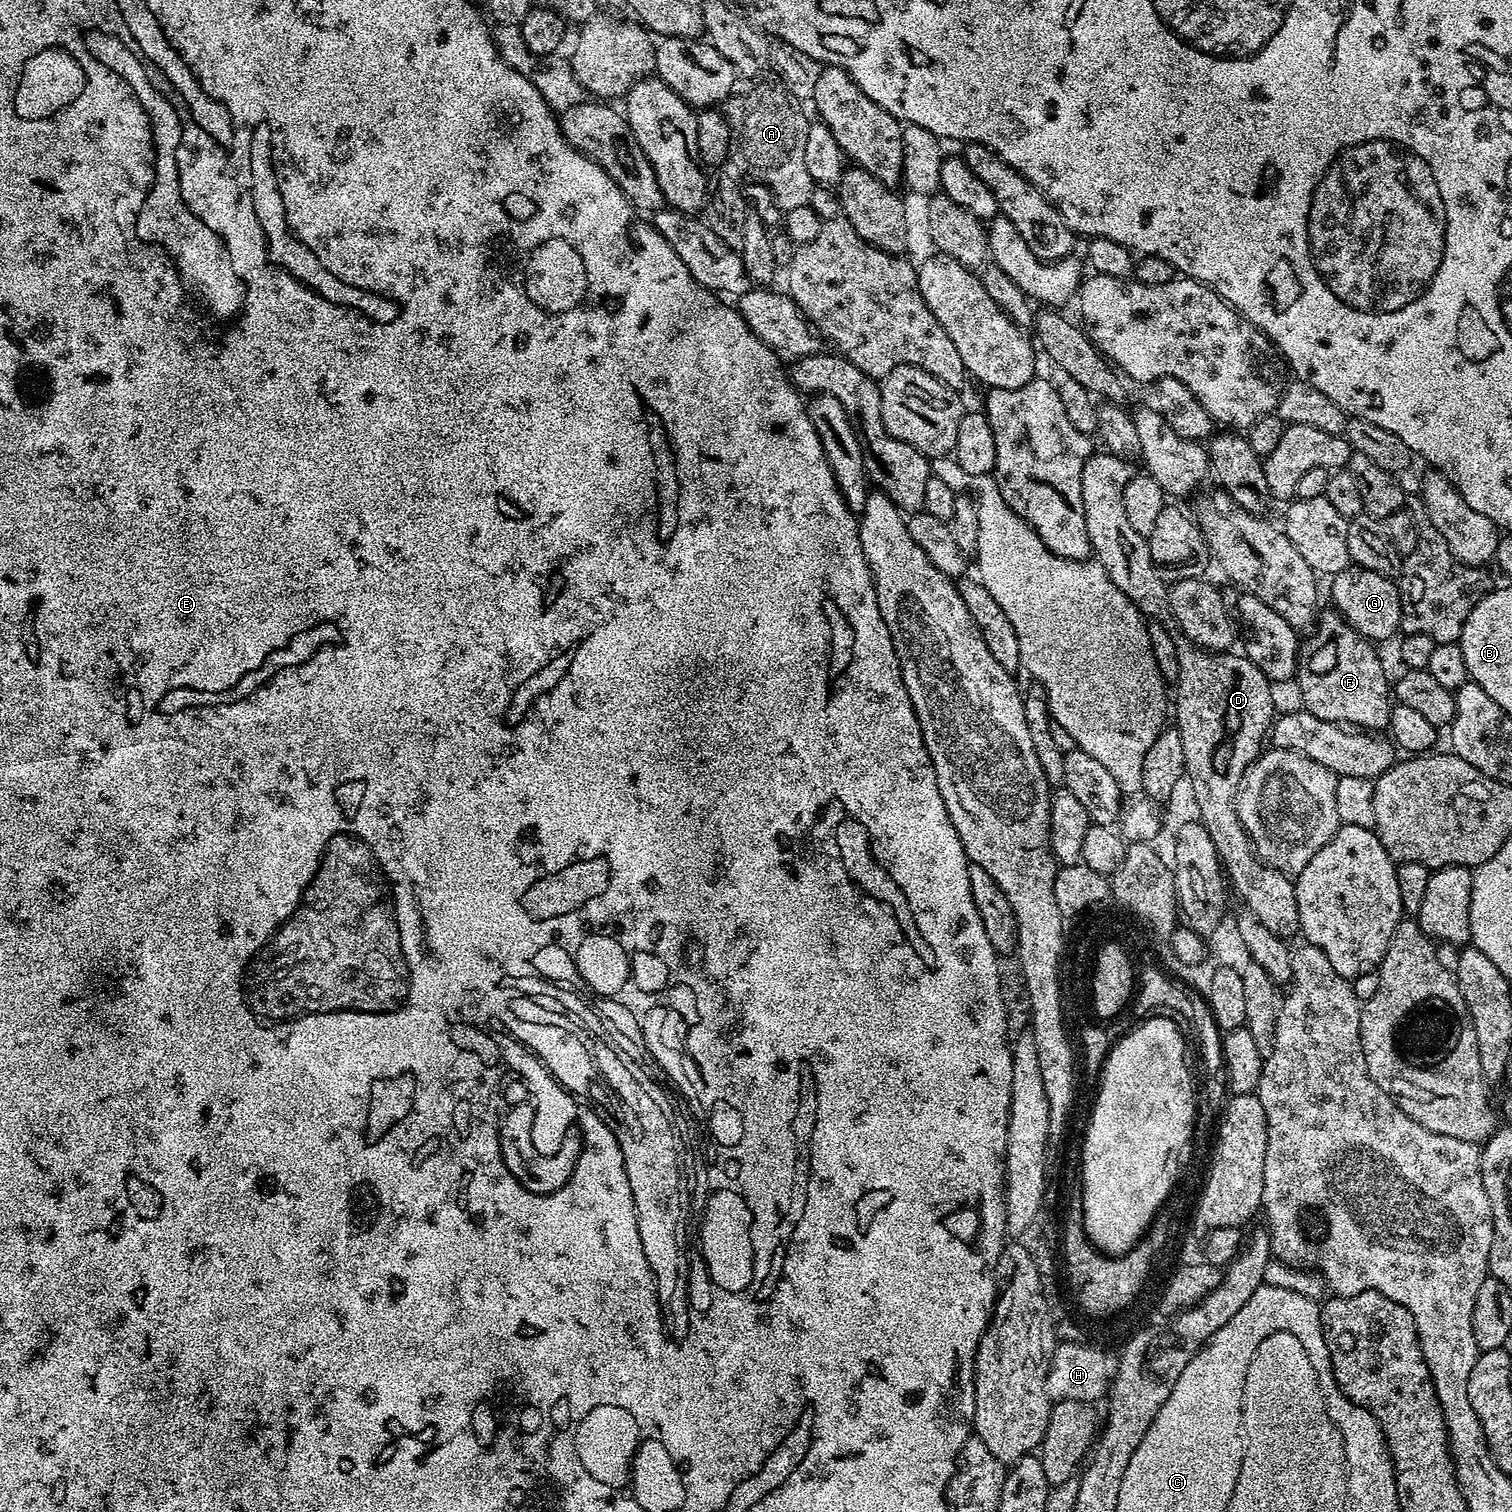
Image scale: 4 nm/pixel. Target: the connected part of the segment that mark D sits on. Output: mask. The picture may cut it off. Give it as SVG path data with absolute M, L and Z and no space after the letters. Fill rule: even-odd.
M1182 634L1176 636L1176 653L1178 654L1178 678L1174 681L1174 688L1176 688L1176 696L1174 692L1174 716L1176 712L1174 727L1178 730L1178 734L1182 738L1184 775L1186 777L1186 784L1192 787L1192 800L1196 803L1197 810L1200 811L1200 813L1198 813L1198 819L1200 823L1206 826L1206 834L1210 834L1210 838L1214 841L1214 850L1218 850L1220 866L1224 870L1227 883L1230 885L1231 891L1235 893L1235 895L1236 892L1240 895L1240 900L1244 903L1241 905L1243 905L1247 911L1252 912L1254 918L1258 918L1258 922L1262 922L1262 926L1267 926L1269 930L1274 930L1274 934L1285 938L1291 938L1292 935L1297 935L1300 926L1300 919L1298 918L1298 898L1296 897L1296 885L1293 877L1287 872L1279 872L1276 868L1270 867L1269 864L1264 863L1264 861L1256 855L1252 847L1252 840L1249 839L1246 834L1238 818L1238 810L1236 809L1236 795L1240 789L1242 778L1246 774L1248 767L1262 755L1262 749L1265 747L1263 744L1266 744L1272 730L1272 721L1275 720L1278 715L1276 700L1272 697L1272 688L1274 688L1273 681L1268 680L1266 674L1262 674L1262 670L1258 670L1258 666L1254 666L1254 662L1250 662L1247 656L1243 654L1232 656L1233 654L1217 654L1210 652L1206 648L1201 648L1199 644L1195 644L1193 640L1187 640Z

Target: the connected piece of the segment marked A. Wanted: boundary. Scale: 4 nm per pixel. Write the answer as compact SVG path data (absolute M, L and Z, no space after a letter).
M768 78L736 83L724 101L722 111L738 152L740 148L741 158L760 175L759 183L772 192L774 204L785 213L794 210L794 206L809 203L814 187L804 161L809 121L804 120L801 105L785 87L764 79Z

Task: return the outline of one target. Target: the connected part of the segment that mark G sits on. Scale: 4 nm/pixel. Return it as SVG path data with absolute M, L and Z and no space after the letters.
M1349 566L1337 576L1331 577L1332 600L1335 611L1359 636L1365 640L1381 642L1401 631L1402 606L1400 605L1400 586L1391 576L1374 574L1374 570Z

